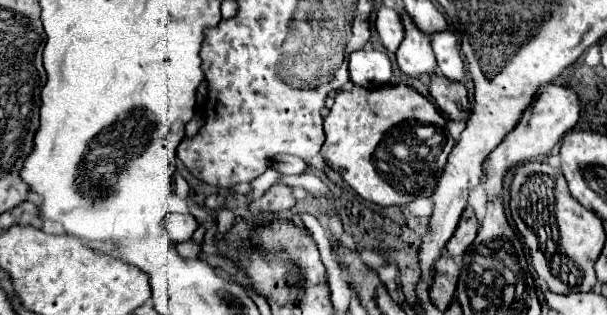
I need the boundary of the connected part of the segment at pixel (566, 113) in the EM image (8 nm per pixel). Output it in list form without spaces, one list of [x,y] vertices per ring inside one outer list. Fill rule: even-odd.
[[[546,84],[538,90],[536,100],[524,112],[524,118],[502,140],[502,144],[490,154],[486,180],[484,180],[488,208],[486,208],[486,216],[482,220],[482,228],[476,236],[478,244],[490,244],[490,240],[514,240],[514,232],[504,216],[504,206],[502,206],[502,178],[504,178],[504,174],[510,168],[514,168],[530,158],[538,158],[540,154],[548,154],[562,140],[562,136],[578,124],[578,118],[580,118],[580,100],[572,88],[560,86],[560,84]]]

